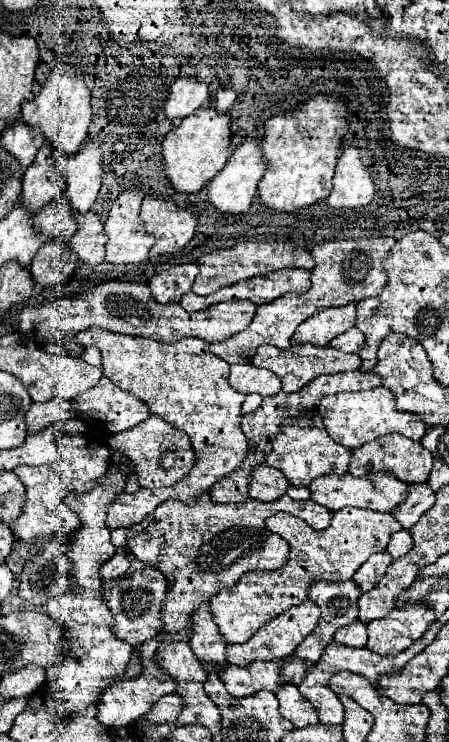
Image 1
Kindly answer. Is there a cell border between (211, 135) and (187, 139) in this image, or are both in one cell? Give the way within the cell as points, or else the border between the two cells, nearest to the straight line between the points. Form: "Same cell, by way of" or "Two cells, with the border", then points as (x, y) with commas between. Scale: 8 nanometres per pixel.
Same cell, by way of (200, 147)

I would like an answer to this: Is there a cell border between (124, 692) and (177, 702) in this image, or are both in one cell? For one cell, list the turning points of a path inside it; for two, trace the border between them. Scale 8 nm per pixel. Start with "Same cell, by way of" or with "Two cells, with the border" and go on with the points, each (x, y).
Two cells, with the border (141, 721), (142, 716), (149, 712), (153, 703), (159, 701), (163, 695), (175, 692)

